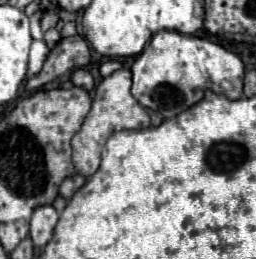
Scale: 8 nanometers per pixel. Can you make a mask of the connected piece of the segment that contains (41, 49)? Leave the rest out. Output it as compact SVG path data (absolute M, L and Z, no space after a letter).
M34 40L32 48L30 48L30 64L28 64L28 74L26 74L26 78L34 76L34 74L38 74L38 72L42 70L42 64L44 64L48 52L50 52L50 50L48 50L48 46L46 46L44 40Z

